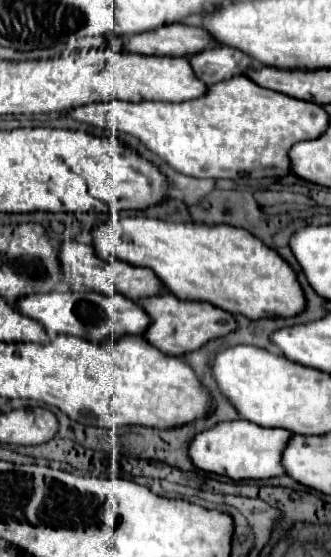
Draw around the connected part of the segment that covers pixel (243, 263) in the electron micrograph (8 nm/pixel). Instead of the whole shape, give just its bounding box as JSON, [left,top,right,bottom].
[94,218,306,320]

